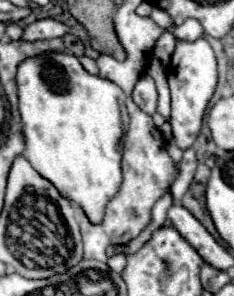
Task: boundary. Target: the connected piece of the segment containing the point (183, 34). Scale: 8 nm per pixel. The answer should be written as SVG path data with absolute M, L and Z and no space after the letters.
M186 20L184 24L180 24L180 26L174 28L174 36L178 40L184 40L184 42L194 42L194 40L202 38L204 32L202 32L198 20Z

